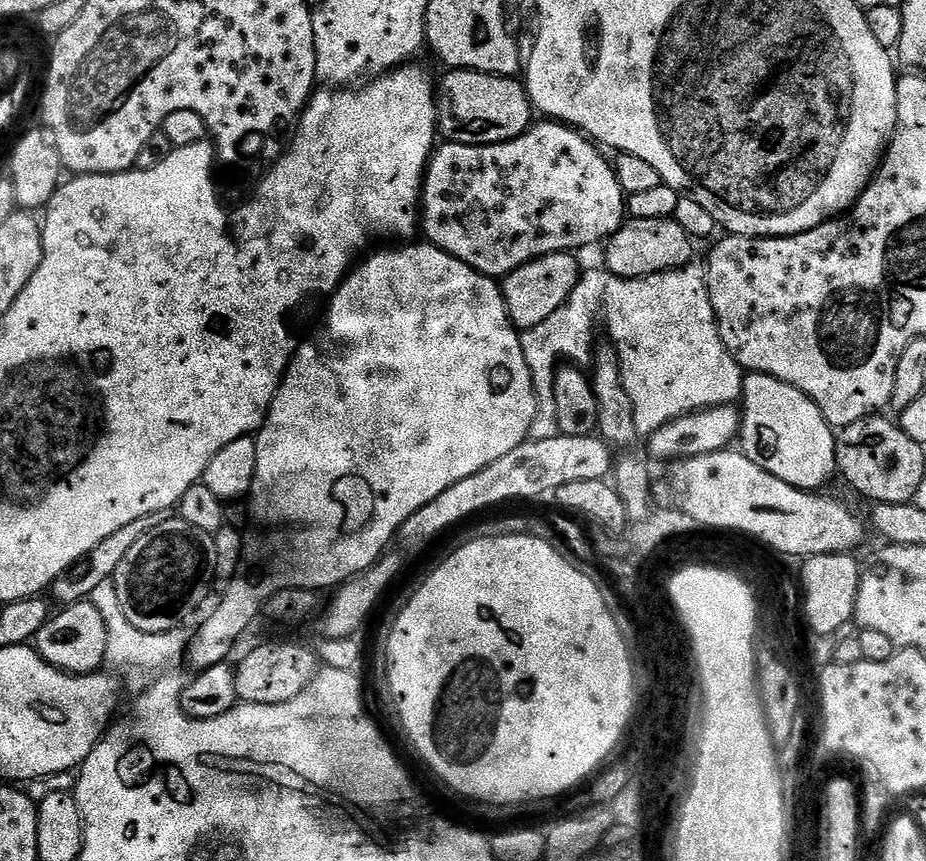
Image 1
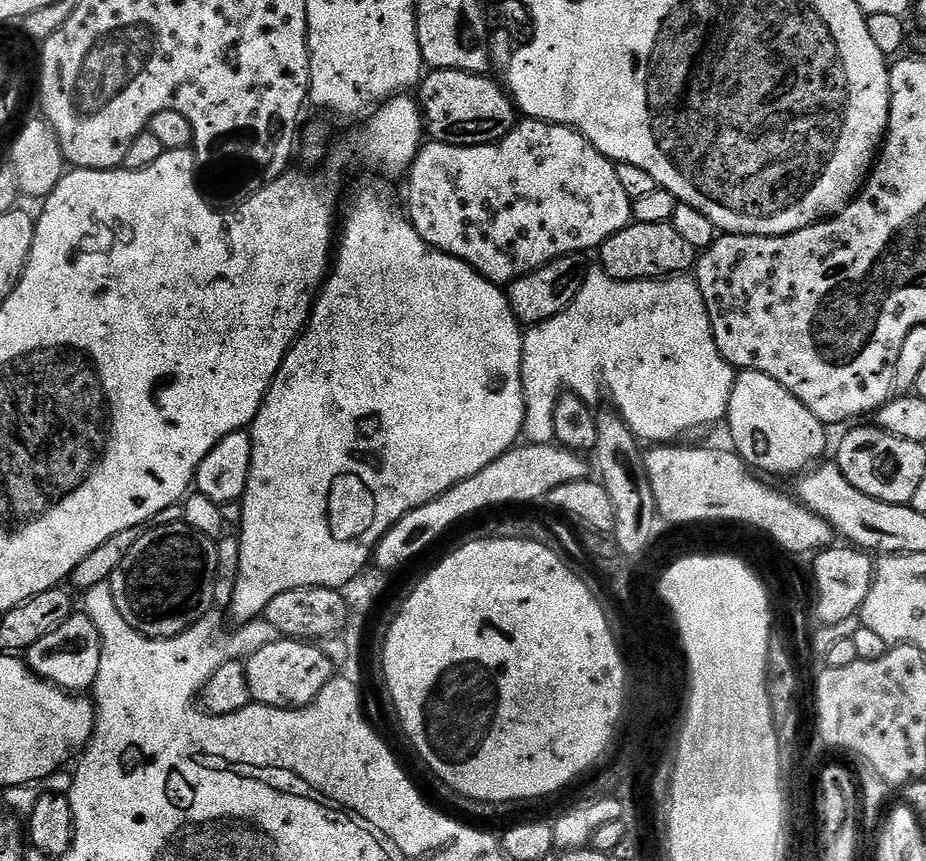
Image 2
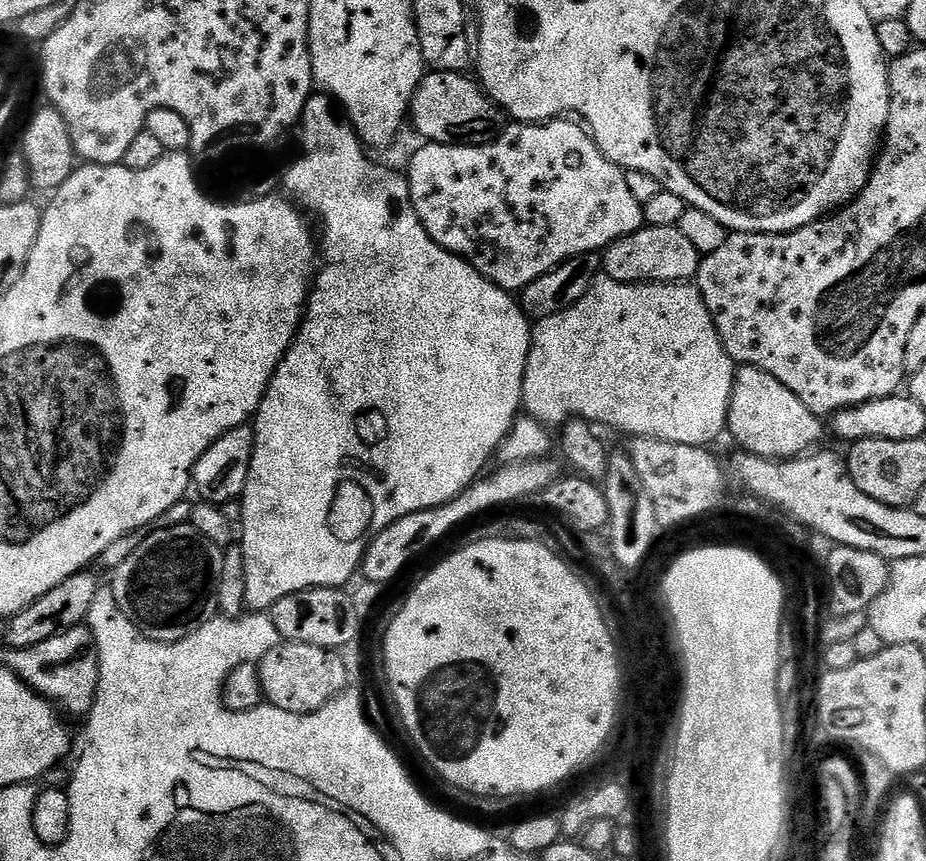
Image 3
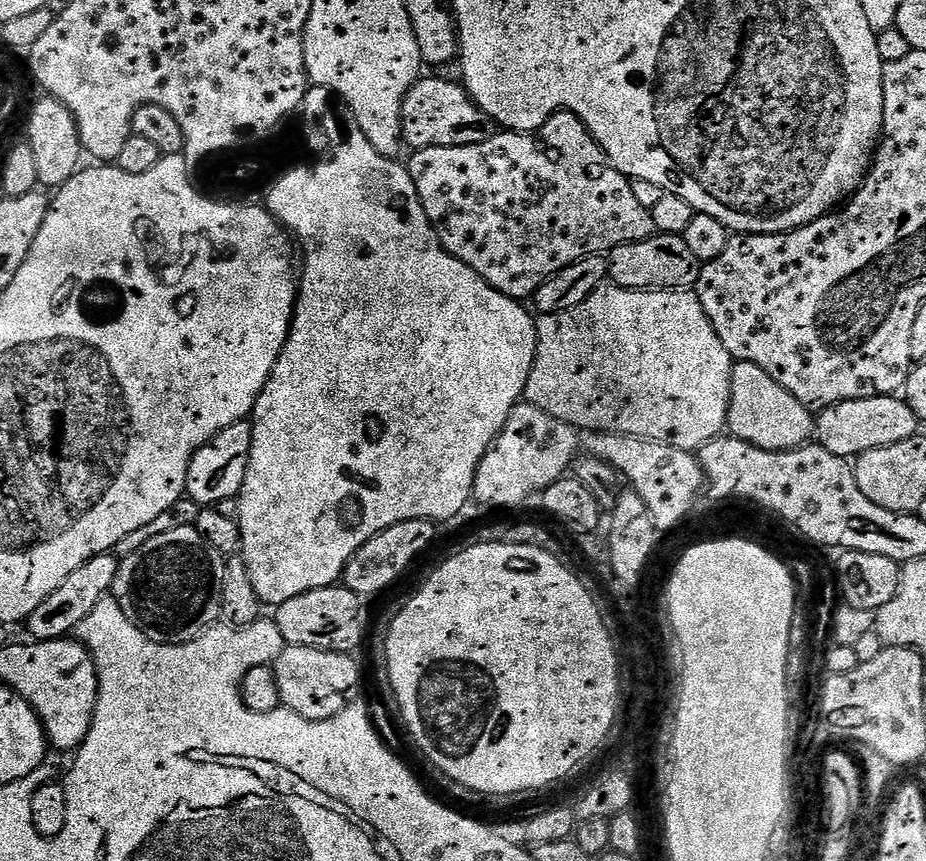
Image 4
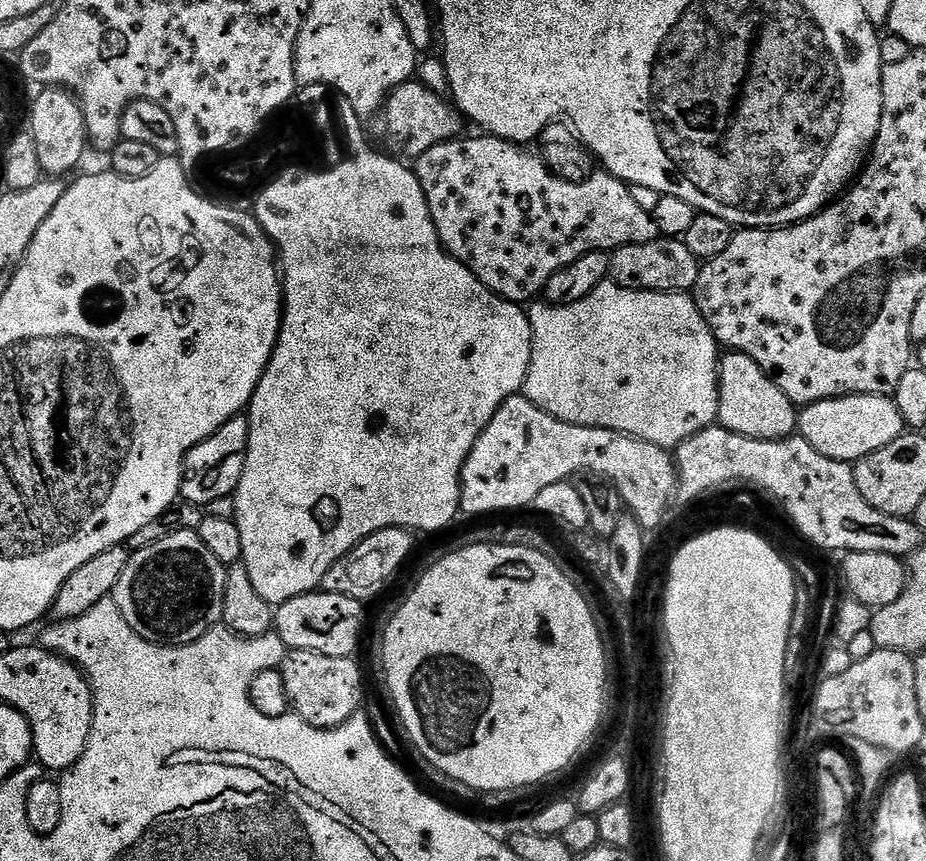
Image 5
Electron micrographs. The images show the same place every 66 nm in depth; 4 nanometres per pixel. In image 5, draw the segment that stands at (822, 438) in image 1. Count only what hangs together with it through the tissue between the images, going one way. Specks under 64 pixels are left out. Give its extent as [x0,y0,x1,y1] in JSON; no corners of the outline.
[719,351,798,440]

